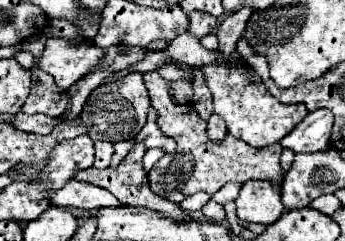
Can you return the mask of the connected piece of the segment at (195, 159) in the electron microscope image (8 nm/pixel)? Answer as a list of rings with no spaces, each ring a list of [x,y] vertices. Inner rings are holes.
[[[146,72],[144,84],[148,88],[152,106],[158,112],[158,126],[164,132],[164,136],[170,136],[176,140],[176,150],[172,154],[166,154],[148,174],[150,188],[154,194],[178,204],[184,198],[196,194],[196,192],[218,192],[228,182],[246,182],[246,180],[282,180],[282,168],[280,168],[280,154],[282,146],[272,144],[270,148],[252,148],[246,142],[226,136],[224,142],[212,142],[206,134],[206,122],[198,116],[196,108],[192,104],[178,106],[172,102],[168,94],[168,82],[156,74]]]

